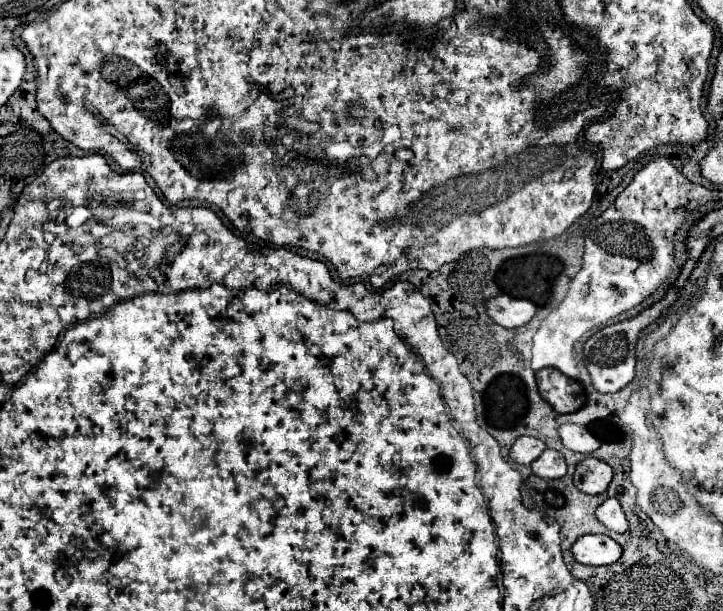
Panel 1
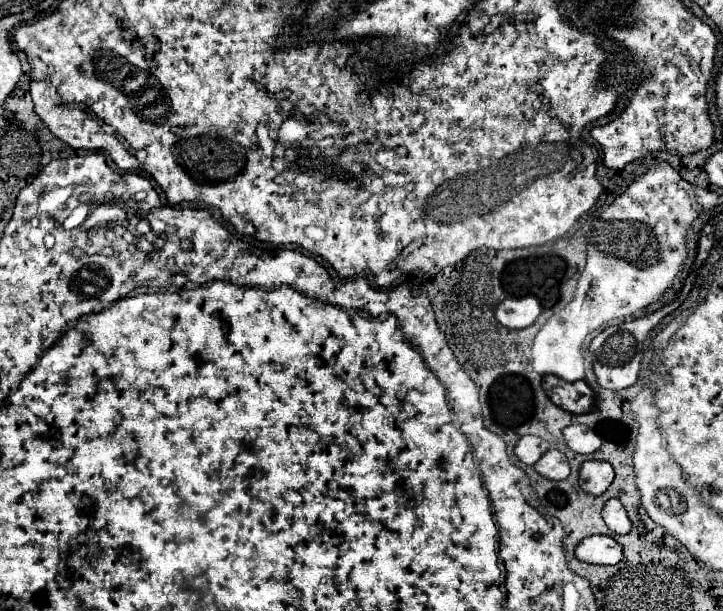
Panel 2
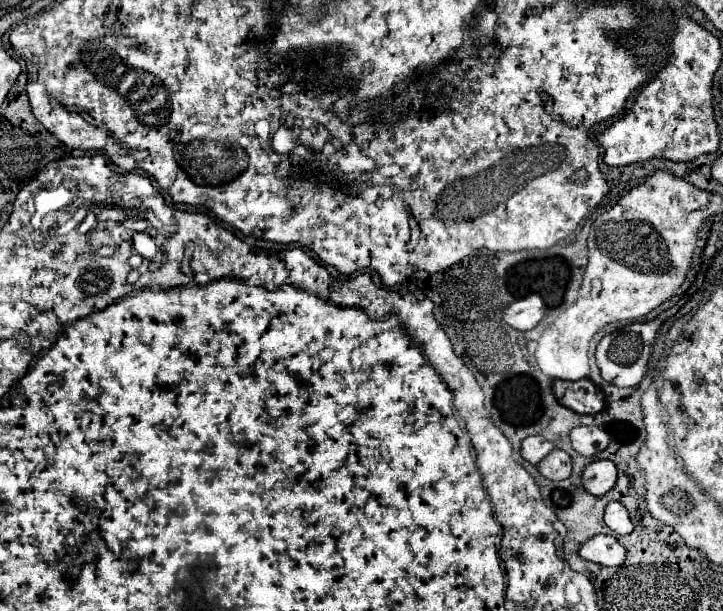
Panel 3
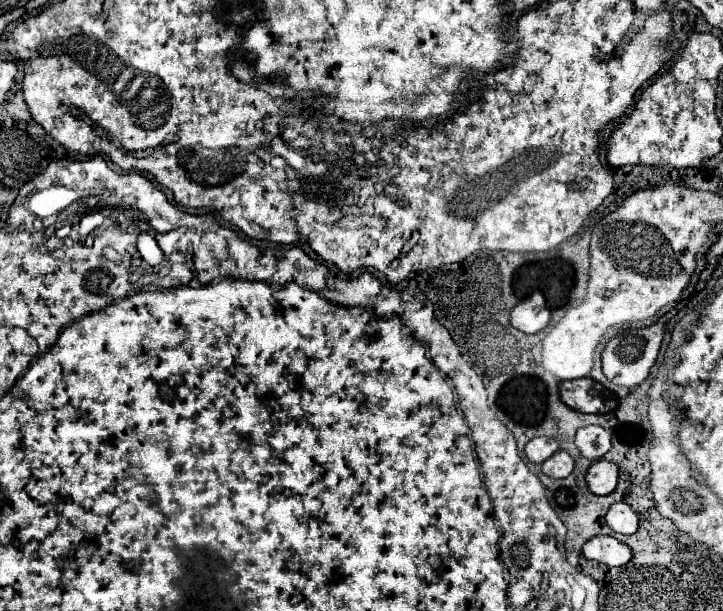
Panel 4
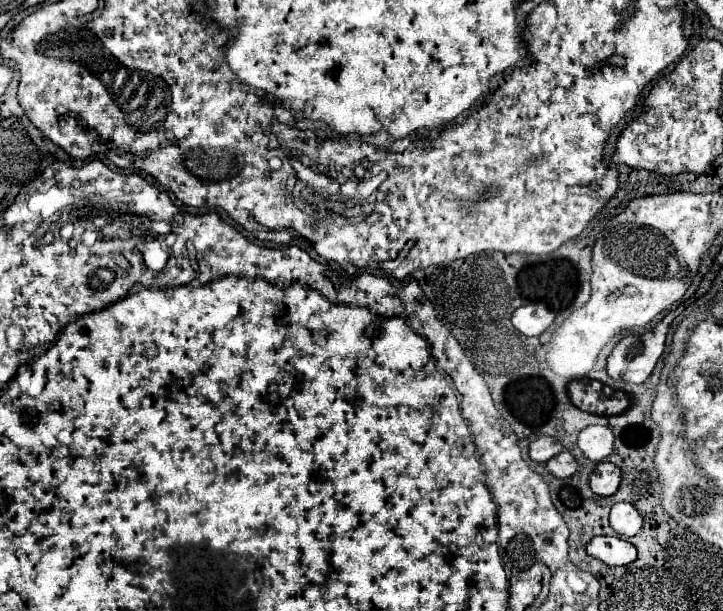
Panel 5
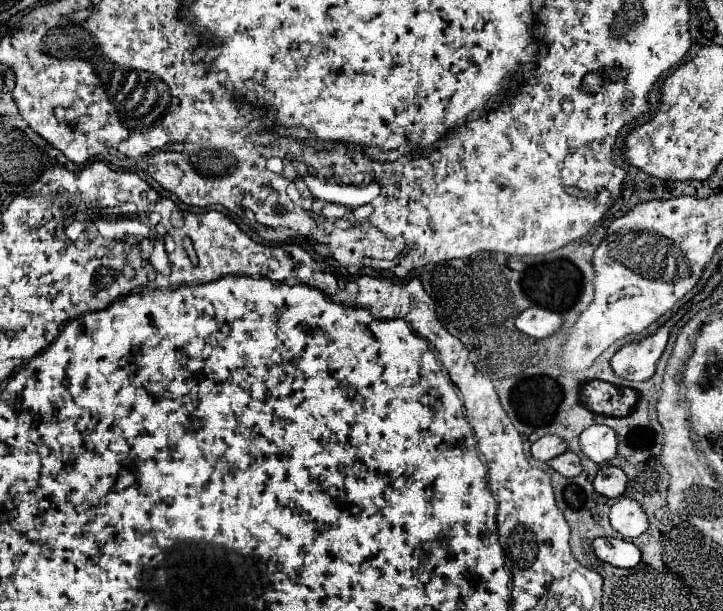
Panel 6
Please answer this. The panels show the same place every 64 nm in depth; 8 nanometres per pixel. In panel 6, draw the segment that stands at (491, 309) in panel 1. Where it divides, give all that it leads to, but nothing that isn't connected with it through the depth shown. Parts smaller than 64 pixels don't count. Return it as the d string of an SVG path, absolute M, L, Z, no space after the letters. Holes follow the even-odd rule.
M530 306L516 318L516 328L532 338L550 338L562 328L562 316L540 306Z

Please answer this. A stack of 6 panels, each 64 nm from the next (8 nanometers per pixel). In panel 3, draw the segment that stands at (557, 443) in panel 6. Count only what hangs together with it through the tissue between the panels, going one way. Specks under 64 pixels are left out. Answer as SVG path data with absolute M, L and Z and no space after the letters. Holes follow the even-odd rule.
M530 436L528 440L524 440L520 454L530 464L540 464L540 460L544 460L552 450L554 444L550 440L544 440L542 436Z

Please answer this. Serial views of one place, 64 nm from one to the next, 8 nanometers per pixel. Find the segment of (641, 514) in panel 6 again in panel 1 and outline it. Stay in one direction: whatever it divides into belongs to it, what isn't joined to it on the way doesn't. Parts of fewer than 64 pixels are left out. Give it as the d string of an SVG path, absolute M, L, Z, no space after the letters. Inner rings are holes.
M608 498L606 502L602 502L600 508L596 510L596 516L600 518L600 522L608 530L614 530L614 532L626 532L628 530L628 520L626 520L624 510L616 498Z

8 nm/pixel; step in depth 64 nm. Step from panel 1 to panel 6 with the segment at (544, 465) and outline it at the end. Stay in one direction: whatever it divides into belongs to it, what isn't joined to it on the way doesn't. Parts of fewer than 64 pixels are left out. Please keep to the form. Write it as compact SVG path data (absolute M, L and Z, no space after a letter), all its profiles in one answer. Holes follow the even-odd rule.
M564 452L556 458L552 458L548 462L556 472L560 472L562 476L578 476L582 472L582 464L580 464L580 458L574 454L574 452Z

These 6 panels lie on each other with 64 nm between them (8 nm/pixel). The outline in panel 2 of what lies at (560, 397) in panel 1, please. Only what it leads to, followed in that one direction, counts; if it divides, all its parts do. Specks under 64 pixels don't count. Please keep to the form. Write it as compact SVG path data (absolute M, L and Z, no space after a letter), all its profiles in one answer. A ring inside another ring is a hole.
M544 376L544 388L556 406L572 414L586 414L596 408L596 394L584 380L566 382L558 376Z

